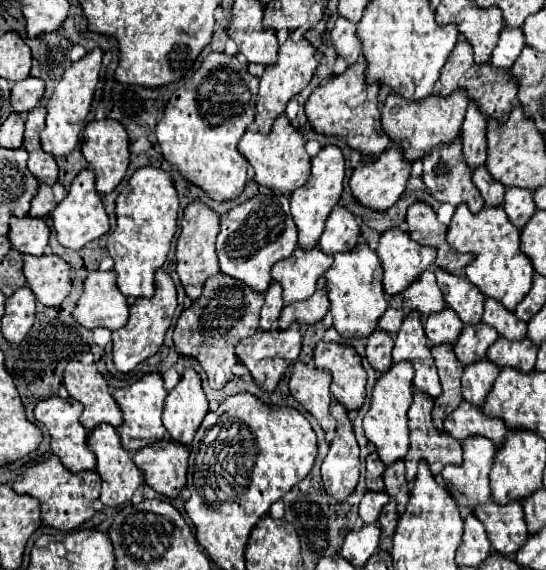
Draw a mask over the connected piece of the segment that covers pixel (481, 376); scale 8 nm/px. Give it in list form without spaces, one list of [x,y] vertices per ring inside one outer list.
[[[488,359],[478,361],[478,365],[464,367],[464,375],[462,375],[464,401],[480,407],[486,401],[498,373],[500,373],[500,369],[496,365],[490,365]]]

